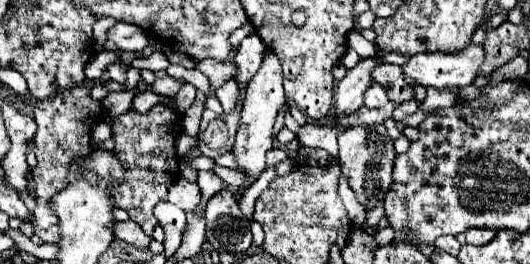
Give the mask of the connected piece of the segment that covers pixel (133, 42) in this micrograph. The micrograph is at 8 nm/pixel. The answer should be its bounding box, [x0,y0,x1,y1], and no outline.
[108,21,150,51]

